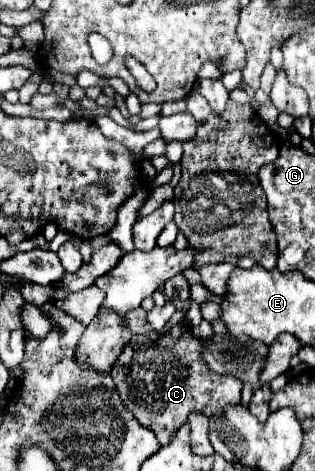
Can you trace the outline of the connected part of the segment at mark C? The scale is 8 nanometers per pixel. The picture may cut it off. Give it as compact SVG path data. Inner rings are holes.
M185 324L171 328L167 336L157 336L157 348L137 348L129 344L127 352L113 364L113 380L125 406L147 424L161 446L167 446L191 412L213 416L217 408L241 400L241 382L233 376L221 376L207 368L199 356L199 340L191 336Z

